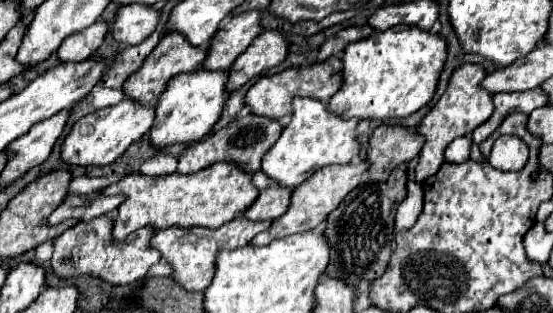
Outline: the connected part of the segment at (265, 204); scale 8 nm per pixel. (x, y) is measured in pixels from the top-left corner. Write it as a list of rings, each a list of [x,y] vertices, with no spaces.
[[[256,172],[254,174],[254,184],[260,190],[258,200],[244,212],[246,218],[250,220],[274,220],[286,212],[290,206],[290,196],[292,188],[282,188],[282,184],[274,184],[266,174]]]

